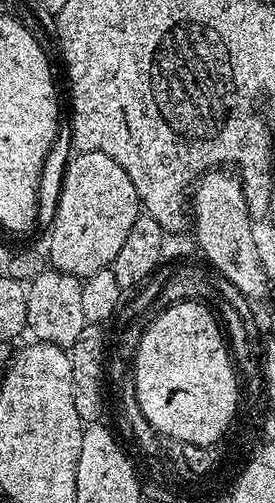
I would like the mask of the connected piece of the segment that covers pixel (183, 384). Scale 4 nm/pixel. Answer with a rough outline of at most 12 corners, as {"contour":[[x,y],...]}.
{"contour":[[160,311],[134,360],[137,403],[176,443],[212,441],[237,403],[221,322]]}

